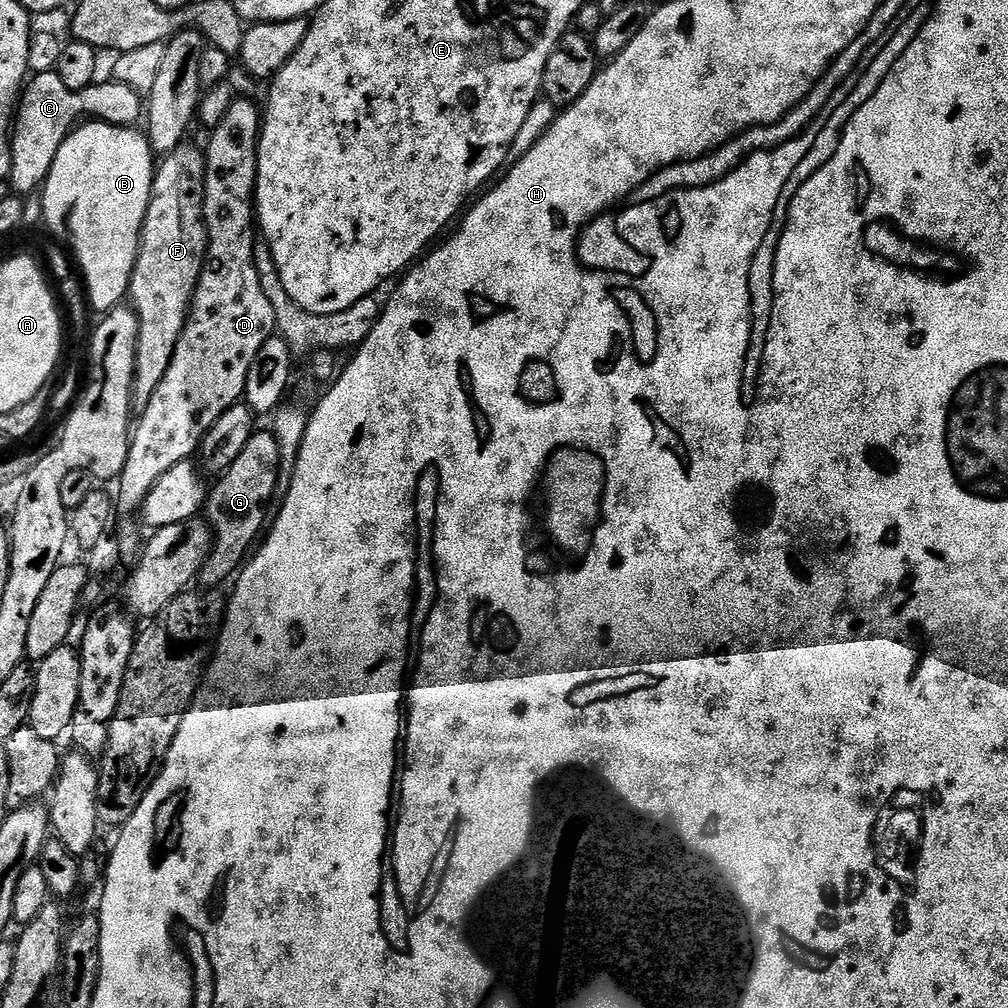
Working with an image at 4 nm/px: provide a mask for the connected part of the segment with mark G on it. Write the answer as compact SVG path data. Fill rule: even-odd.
M268 430L253 431L242 454L234 458L232 465L217 479L220 481L213 488L211 485L206 496L206 519L212 530L212 549L201 566L198 577L199 583L204 583L205 589L219 589L219 584L226 583L228 579L229 583L249 559L265 527L264 515L268 512L268 503L276 492L276 483L280 478L282 479L279 446L273 433Z

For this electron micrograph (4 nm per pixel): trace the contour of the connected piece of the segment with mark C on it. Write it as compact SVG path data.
M48 70L38 75L35 73L25 83L10 136L12 166L8 181L13 193L28 196L43 185L53 168L62 142L83 118L120 127L133 127L138 124L139 118L141 121L144 114L141 93L115 80L101 82L93 82L90 87L72 91L62 82L60 75L54 70Z

